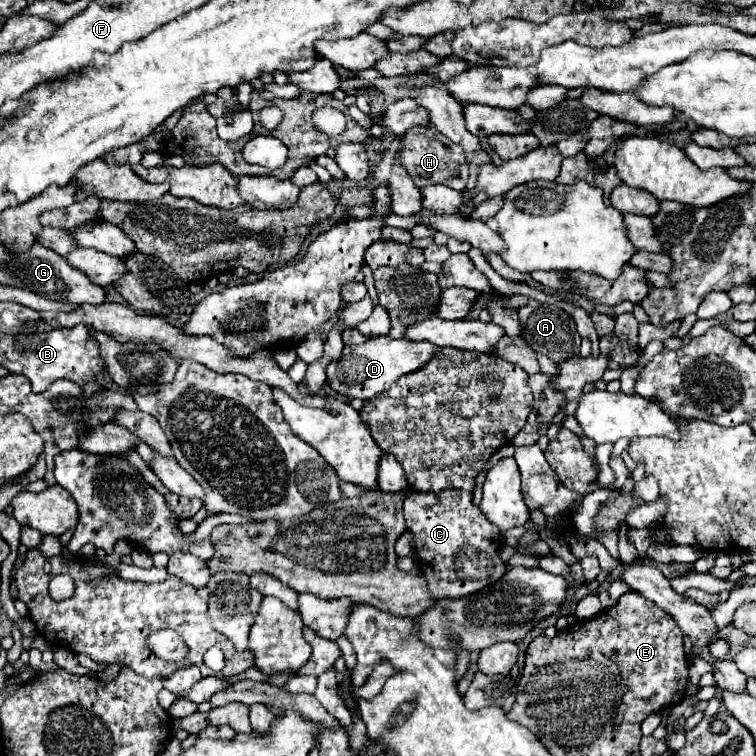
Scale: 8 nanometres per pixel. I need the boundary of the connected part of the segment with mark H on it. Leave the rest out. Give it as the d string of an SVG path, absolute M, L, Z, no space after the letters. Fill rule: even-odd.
M432 125L430 127L416 127L410 129L404 137L404 151L400 151L400 163L406 167L408 175L418 187L428 187L428 185L448 185L456 191L466 189L468 181L468 161L464 159L462 147L446 139L446 135L440 135Z

